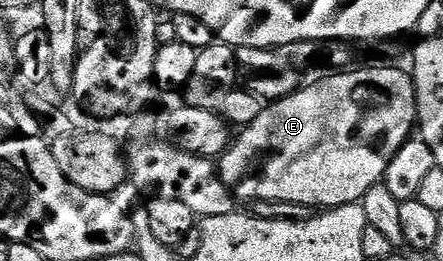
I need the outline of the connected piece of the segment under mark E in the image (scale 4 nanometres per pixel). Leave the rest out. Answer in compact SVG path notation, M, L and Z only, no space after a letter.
M361 68L323 75L315 79L318 80L315 84L307 83L292 95L263 107L260 118L241 129L220 157L216 171L227 189L239 201L296 203L315 210L361 202L364 194L385 177L388 162L392 162L396 150L411 139L418 114L414 82L409 71Z

